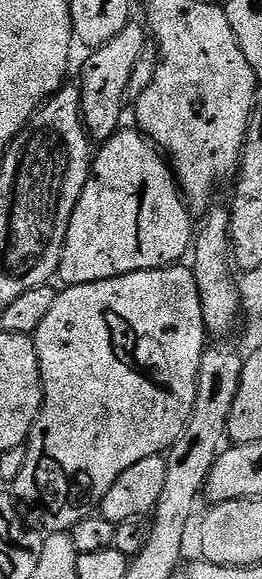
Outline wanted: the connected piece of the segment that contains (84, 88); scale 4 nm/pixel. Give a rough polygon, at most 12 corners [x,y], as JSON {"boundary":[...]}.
{"boundary":[[131,21],[81,71],[90,140],[122,126],[146,28]]}

